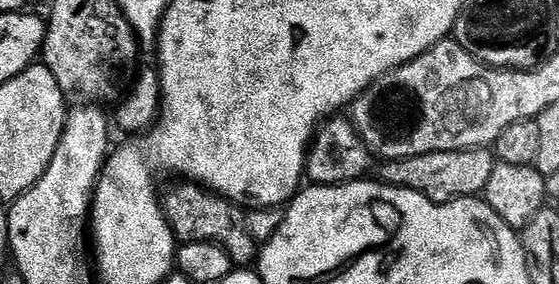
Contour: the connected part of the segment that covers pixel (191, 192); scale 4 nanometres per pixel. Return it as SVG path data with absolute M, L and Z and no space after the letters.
M182 180L181 185L173 185L164 190L161 197L161 209L173 228L173 235L178 242L210 241L223 247L231 255L234 266L249 267L256 262L259 243L249 230L249 218L246 210L234 201L214 195L211 190L192 181Z

